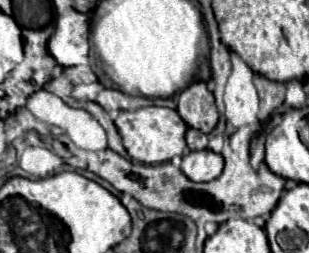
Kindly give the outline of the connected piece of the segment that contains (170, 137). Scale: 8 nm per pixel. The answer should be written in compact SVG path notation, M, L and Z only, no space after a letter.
M142 107L142 109L136 109L136 111L120 111L114 125L116 125L116 129L122 137L122 143L128 151L128 155L134 161L148 163L148 165L166 163L172 157L182 155L184 149L186 149L184 135L186 135L188 127L184 125L184 121L180 119L180 115L174 109L168 109L168 107Z

